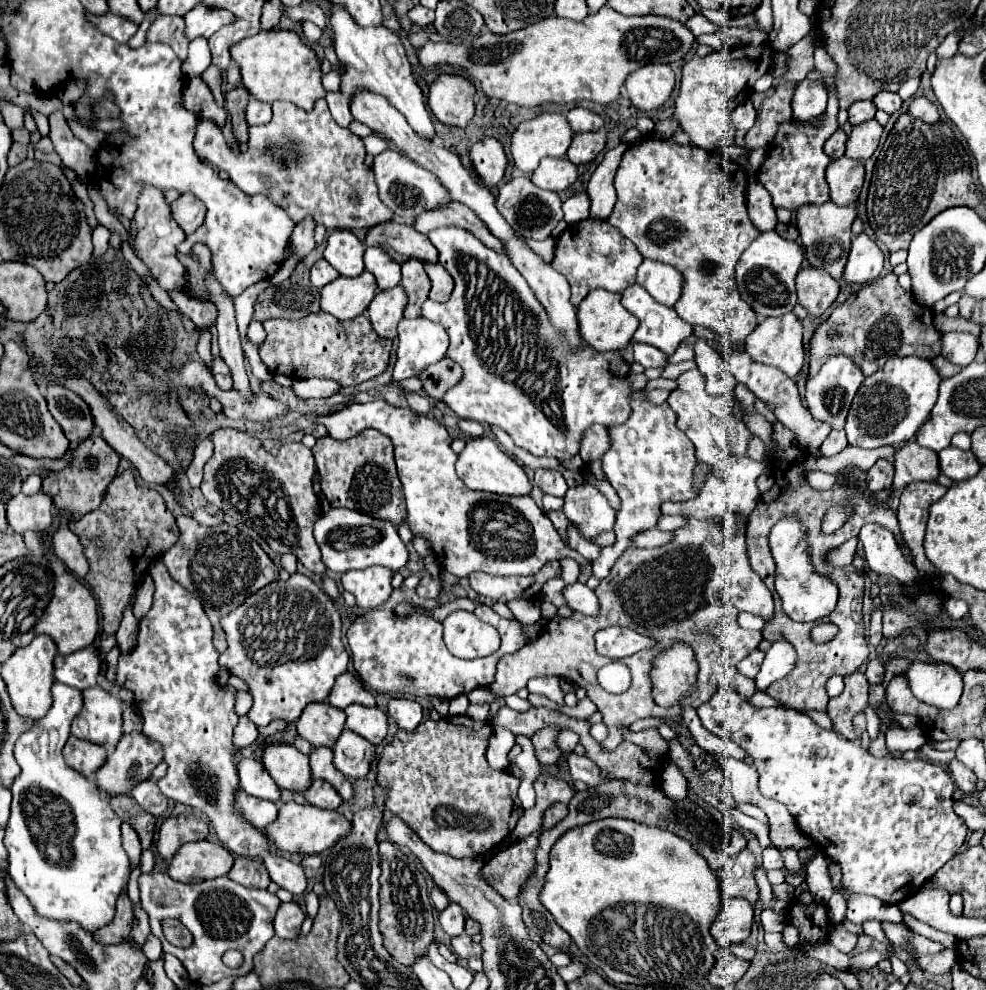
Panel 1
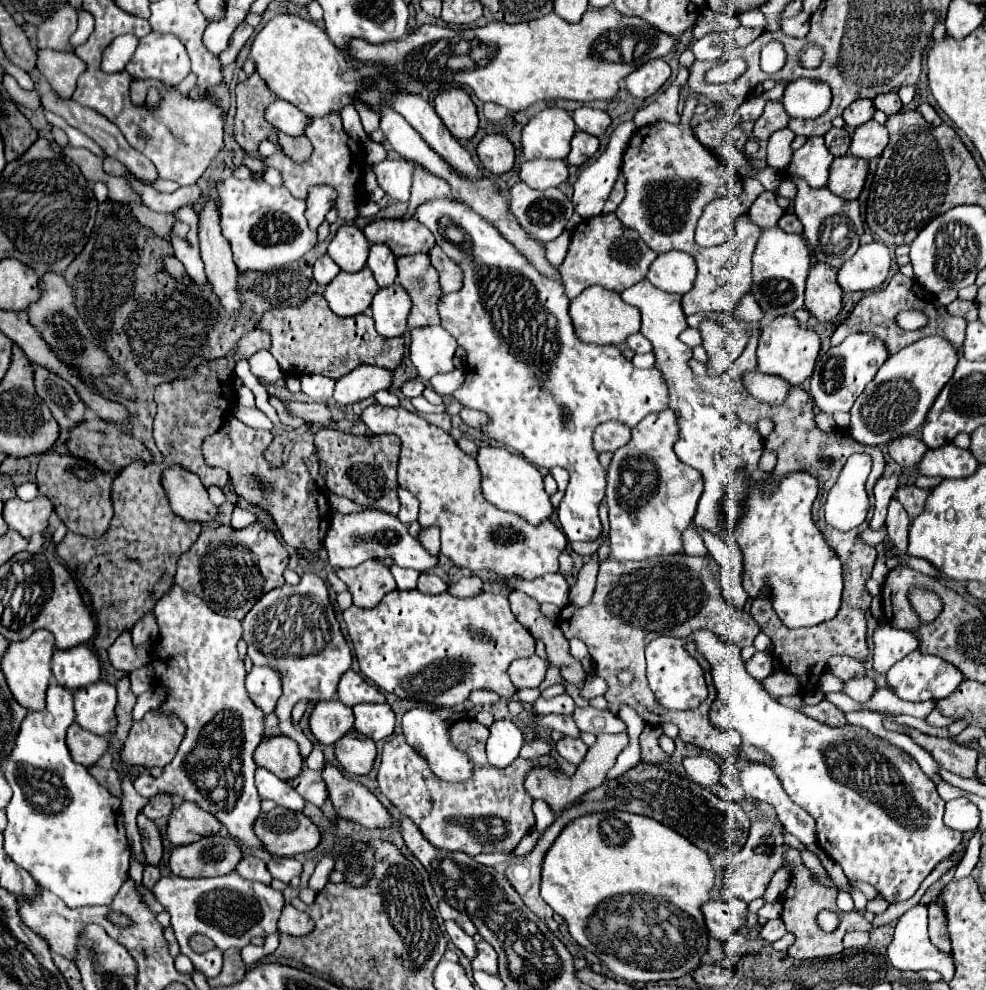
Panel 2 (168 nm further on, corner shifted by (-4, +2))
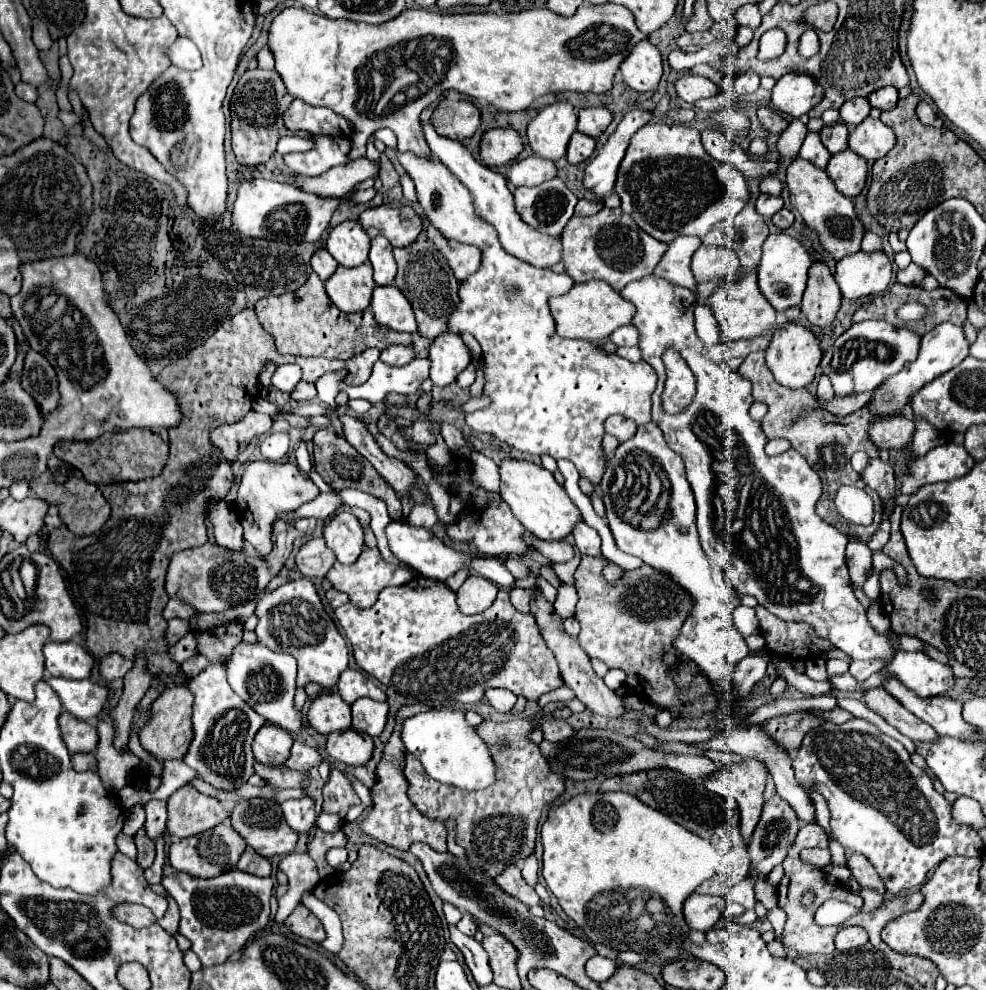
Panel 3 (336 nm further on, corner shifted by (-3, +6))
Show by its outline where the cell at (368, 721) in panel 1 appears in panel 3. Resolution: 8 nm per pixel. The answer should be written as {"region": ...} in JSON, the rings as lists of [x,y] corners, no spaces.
{"region":[[[358,698],[352,704],[352,728],[356,728],[358,732],[366,732],[372,738],[376,738],[382,734],[382,730],[386,726],[388,712],[390,712],[388,702]]]}

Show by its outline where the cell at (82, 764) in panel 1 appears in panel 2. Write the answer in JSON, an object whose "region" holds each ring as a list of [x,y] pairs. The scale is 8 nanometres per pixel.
{"region":[[[73,722],[67,730],[67,748],[77,764],[89,768],[97,764],[97,760],[105,754],[107,740],[103,736],[79,728],[79,724]]]}

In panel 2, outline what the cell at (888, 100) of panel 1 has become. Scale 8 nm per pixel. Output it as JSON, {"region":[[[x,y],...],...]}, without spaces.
{"region":[[[879,94],[879,96],[873,100],[873,104],[875,104],[877,110],[885,112],[887,116],[897,114],[897,112],[903,108],[903,104],[901,104],[901,100],[899,100],[897,94]]]}

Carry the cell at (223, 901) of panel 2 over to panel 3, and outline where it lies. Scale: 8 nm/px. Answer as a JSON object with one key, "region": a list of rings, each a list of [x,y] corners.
{"region":[[[238,868],[208,880],[192,878],[184,872],[174,872],[162,878],[162,886],[180,908],[178,934],[192,942],[192,952],[206,968],[224,964],[232,952],[244,948],[246,940],[256,930],[262,930],[270,916],[270,898],[274,888],[272,878],[256,878]]]}

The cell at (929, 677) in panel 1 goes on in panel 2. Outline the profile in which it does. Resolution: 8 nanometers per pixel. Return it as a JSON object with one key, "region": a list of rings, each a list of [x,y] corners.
{"region":[[[919,650],[907,654],[901,662],[897,662],[885,674],[885,682],[887,682],[887,686],[893,688],[895,696],[899,696],[901,700],[909,700],[909,702],[923,702],[923,700],[931,700],[931,698],[935,698],[935,700],[947,698],[961,684],[961,680],[963,680],[963,674],[953,664],[947,664],[939,656],[923,654]]]}

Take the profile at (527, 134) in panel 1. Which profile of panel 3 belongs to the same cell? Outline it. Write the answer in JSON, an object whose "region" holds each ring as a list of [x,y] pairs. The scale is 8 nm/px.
{"region":[[[568,102],[546,106],[528,124],[526,136],[534,154],[546,160],[560,160],[566,154],[570,136],[576,130],[576,112]]]}

